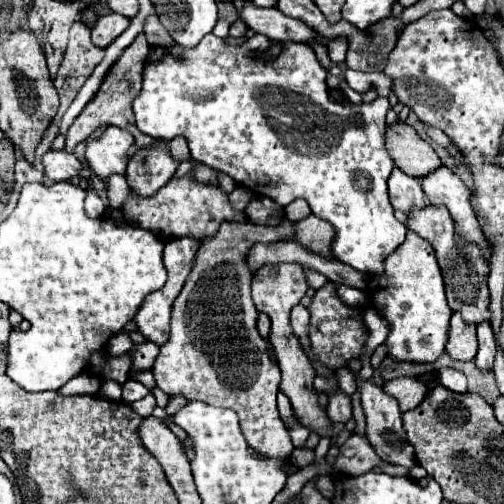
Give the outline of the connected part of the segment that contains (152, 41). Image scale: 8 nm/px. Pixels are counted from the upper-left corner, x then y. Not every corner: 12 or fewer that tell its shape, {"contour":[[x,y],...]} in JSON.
{"contour":[[156,16],[146,20],[144,34],[150,46],[174,46]]}

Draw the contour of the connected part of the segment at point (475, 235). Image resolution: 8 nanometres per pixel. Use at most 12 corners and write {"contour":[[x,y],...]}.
{"contour":[[446,166],[420,178],[430,204],[446,206],[458,234],[490,244],[470,206],[470,190]]}

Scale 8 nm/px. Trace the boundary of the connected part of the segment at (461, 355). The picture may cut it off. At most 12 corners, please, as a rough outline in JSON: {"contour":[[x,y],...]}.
{"contour":[[454,312],[446,352],[452,360],[474,360],[476,328]]}

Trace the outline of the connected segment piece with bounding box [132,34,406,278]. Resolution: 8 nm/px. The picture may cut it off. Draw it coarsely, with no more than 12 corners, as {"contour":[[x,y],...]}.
{"contour":[[310,44],[152,48],[136,128],[382,274],[406,238],[388,98],[342,106]]}

